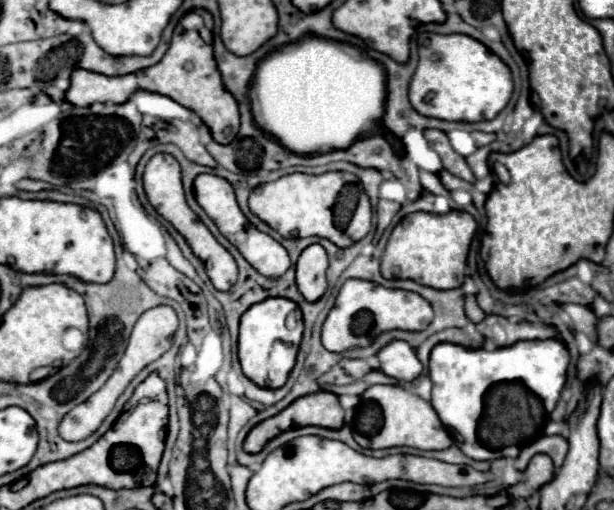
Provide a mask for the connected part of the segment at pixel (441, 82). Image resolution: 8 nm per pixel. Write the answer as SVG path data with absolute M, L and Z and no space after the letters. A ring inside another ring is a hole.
M425 32L419 36L419 66L417 66L417 70L411 78L411 86L409 86L409 100L419 114L431 116L431 118L441 118L441 120L463 120L463 122L491 120L507 106L511 92L513 92L513 80L511 80L509 66L479 40L475 40L467 34ZM433 54L437 54L439 60L431 60Z

